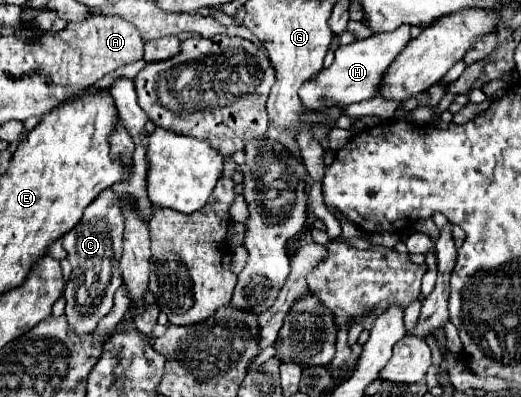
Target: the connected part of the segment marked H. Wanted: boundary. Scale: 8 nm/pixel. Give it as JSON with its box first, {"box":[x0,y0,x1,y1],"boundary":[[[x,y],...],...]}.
{"box":[299,25,411,111],"boundary":[[[401,25],[395,31],[373,33],[371,37],[367,37],[363,41],[355,41],[351,45],[341,45],[335,51],[333,65],[323,69],[317,77],[307,81],[299,89],[301,103],[311,111],[319,111],[319,109],[339,107],[339,105],[347,107],[351,103],[375,97],[379,93],[379,83],[383,79],[383,73],[387,71],[391,61],[395,61],[395,57],[403,51],[403,47],[409,43],[409,39],[411,39],[409,29],[411,29],[409,25]]]}

